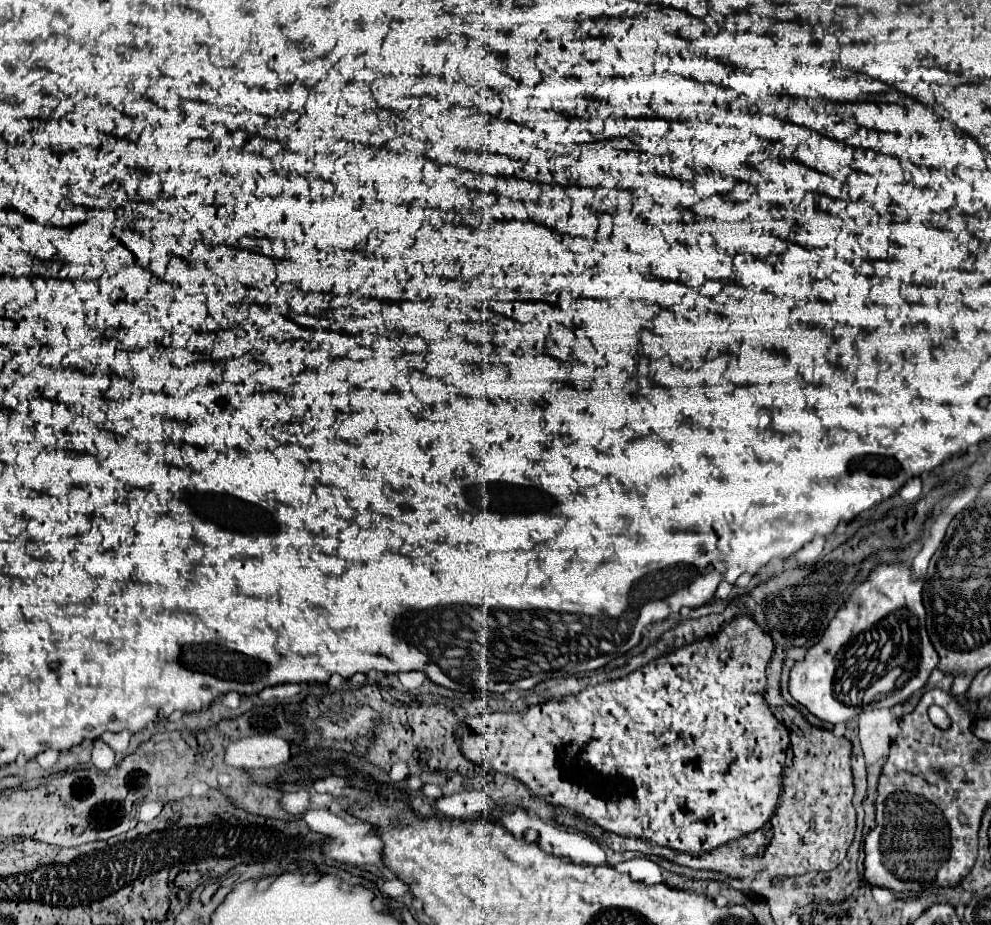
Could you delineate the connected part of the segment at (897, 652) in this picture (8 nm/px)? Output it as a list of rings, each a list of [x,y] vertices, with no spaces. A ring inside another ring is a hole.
[[[881,565],[853,591],[853,597],[839,609],[821,641],[813,645],[803,661],[797,661],[789,675],[793,699],[813,715],[829,723],[845,723],[869,707],[893,707],[915,691],[923,689],[927,677],[939,663],[925,629],[925,607],[921,601],[921,579],[913,579],[909,567]],[[891,669],[901,669],[891,693],[869,691],[873,683]]]

